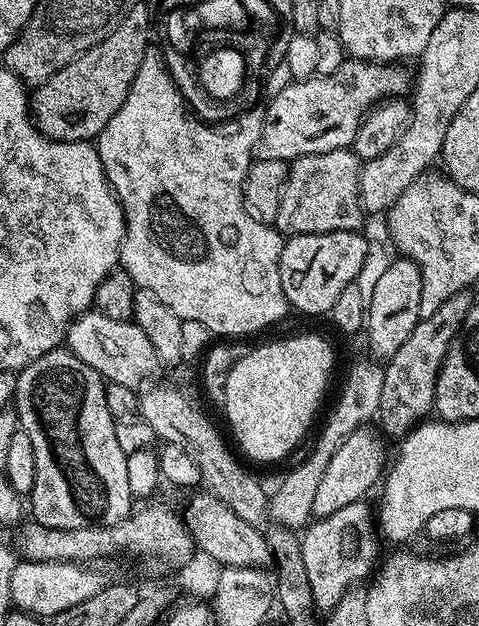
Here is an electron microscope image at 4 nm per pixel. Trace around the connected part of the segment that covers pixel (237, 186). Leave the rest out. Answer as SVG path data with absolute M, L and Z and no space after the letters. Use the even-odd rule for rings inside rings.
M149 53L142 57L142 65L138 65L138 73L134 73L134 85L130 85L130 93L126 93L126 101L122 101L122 109L118 109L118 113L110 117L110 121L106 121L106 129L102 129L102 133L94 143L104 166L108 184L116 192L116 199L124 210L124 240L120 246L119 266L133 279L139 290L148 291L154 297L158 297L162 305L170 305L170 309L174 309L174 313L181 321L199 321L202 325L206 325L206 329L216 337L252 335L263 327L274 326L284 314L290 311L279 277L279 257L284 239L275 226L260 222L244 206L244 178L254 162L254 148L260 142L263 124L264 107L260 105L244 112L243 115L235 116L227 125L209 125L201 121L185 103L184 94L176 86L176 80L172 78L172 72L169 71L163 54Z

